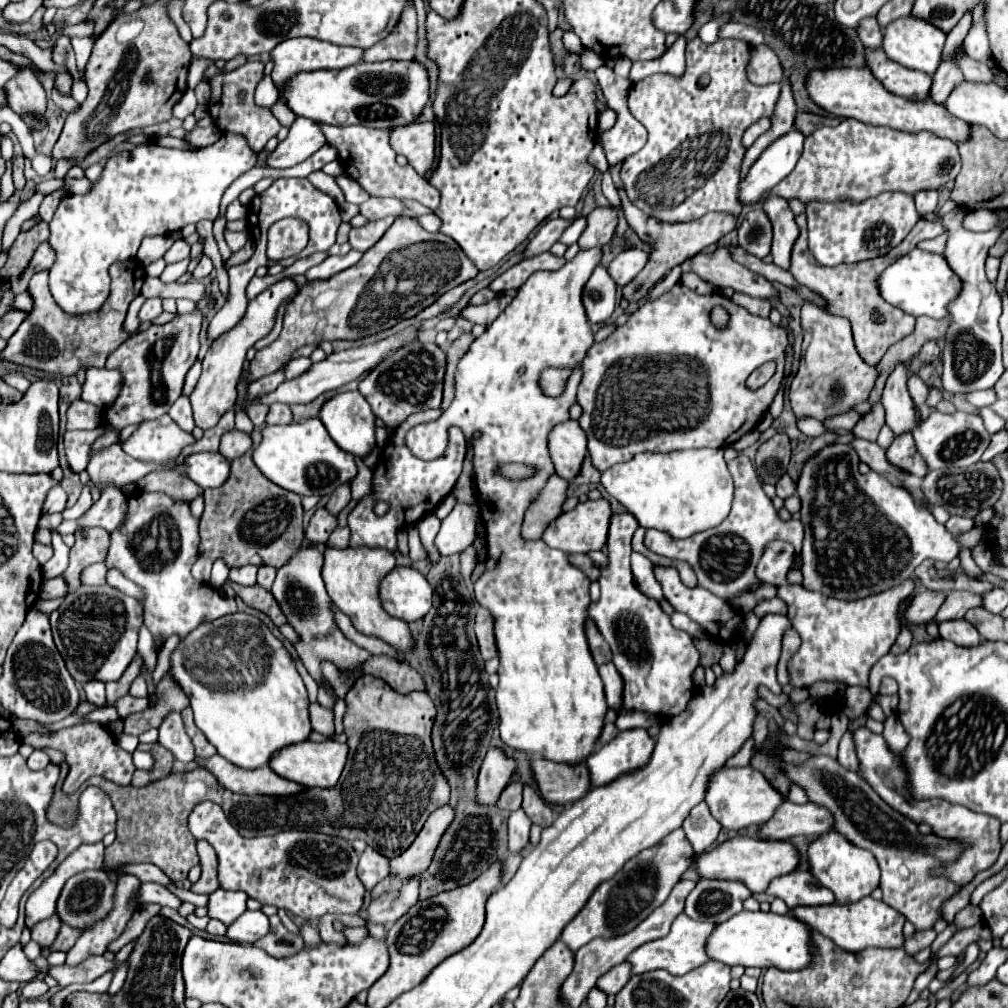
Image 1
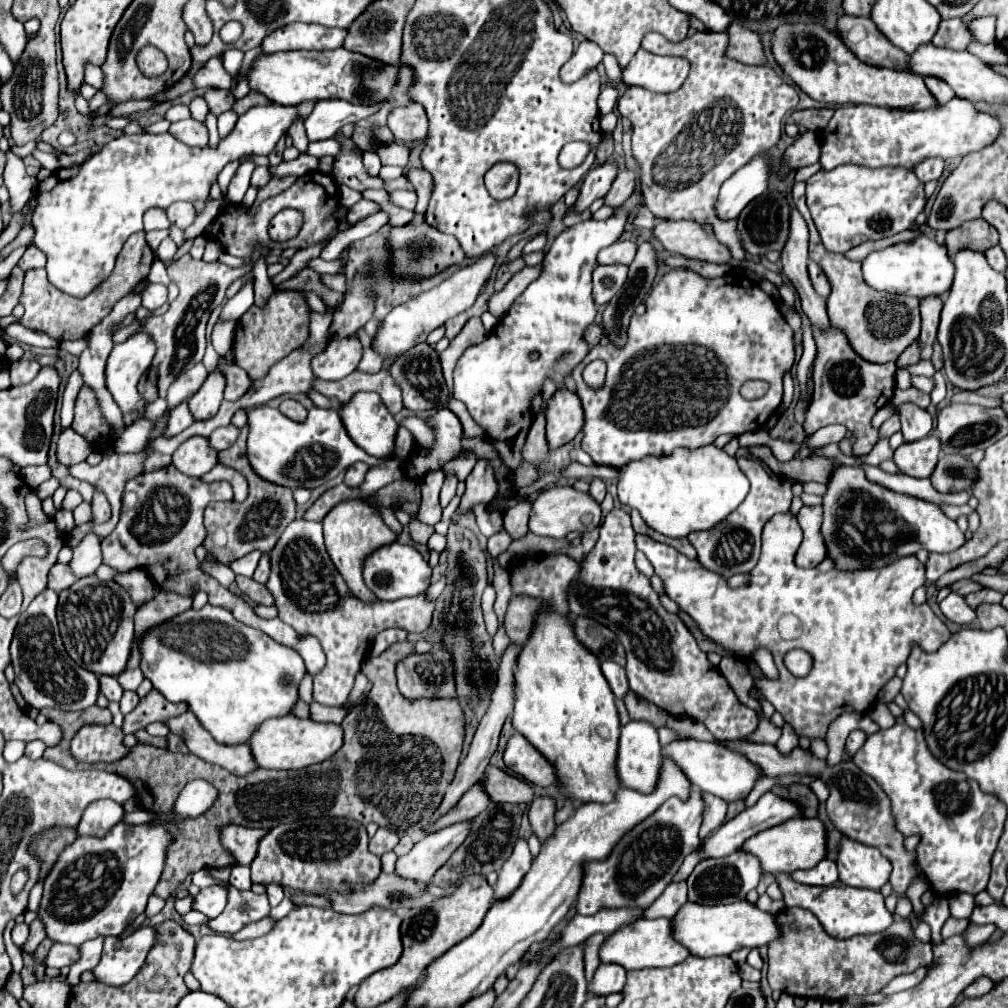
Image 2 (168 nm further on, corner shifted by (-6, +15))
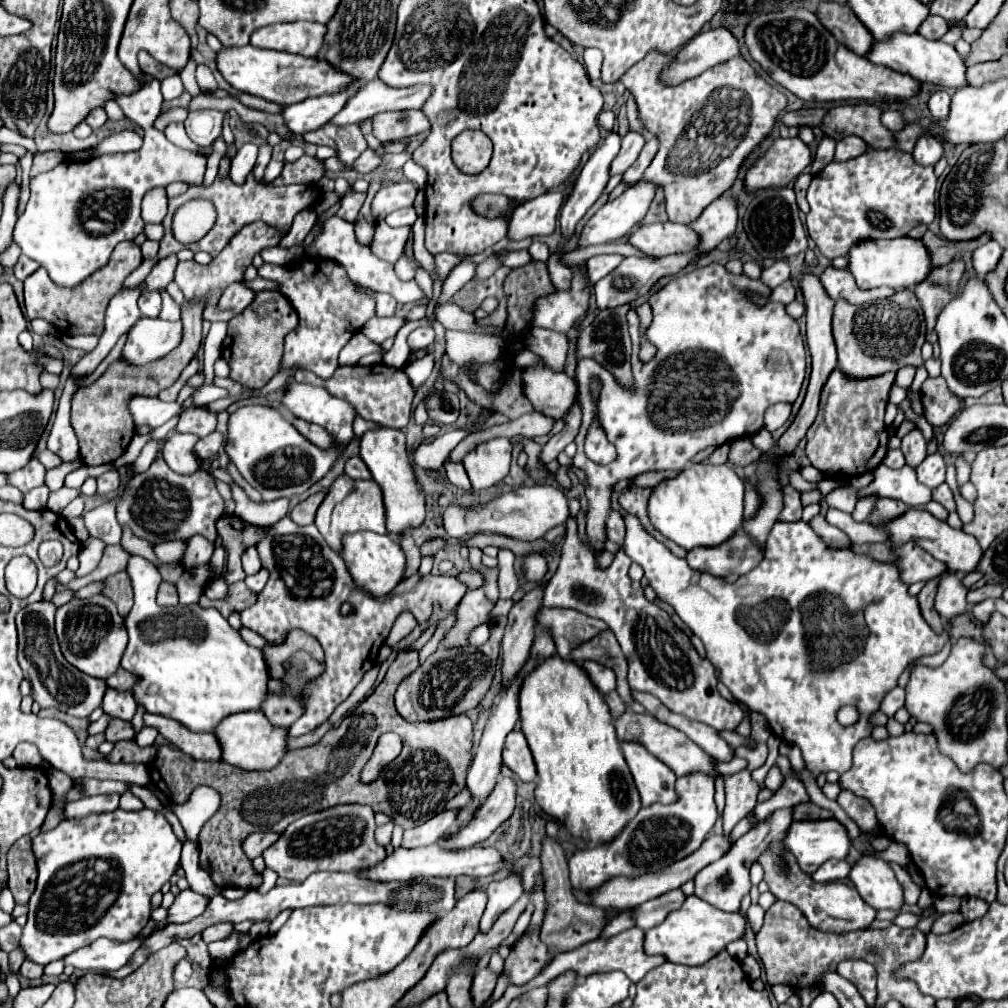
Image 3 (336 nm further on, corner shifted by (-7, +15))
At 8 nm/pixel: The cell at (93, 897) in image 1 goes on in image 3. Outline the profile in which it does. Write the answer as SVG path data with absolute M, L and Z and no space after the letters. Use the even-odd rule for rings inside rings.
M121 810L101 812L85 818L67 818L57 828L41 832L33 838L37 858L37 888L29 900L29 920L23 928L19 948L25 960L49 964L63 960L71 952L93 944L97 938L131 940L141 934L151 914L151 896L173 876L181 858L181 842L177 840L169 820L159 810Z

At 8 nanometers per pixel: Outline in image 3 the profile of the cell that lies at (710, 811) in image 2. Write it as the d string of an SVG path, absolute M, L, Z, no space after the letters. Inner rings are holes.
M719 776L719 780L715 780L715 804L721 814L725 806L725 776Z

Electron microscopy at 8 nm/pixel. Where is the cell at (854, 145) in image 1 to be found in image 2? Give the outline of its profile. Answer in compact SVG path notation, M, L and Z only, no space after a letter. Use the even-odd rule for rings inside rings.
M952 98L948 104L930 110L888 110L878 106L840 106L830 124L822 130L820 166L832 170L840 164L858 164L866 168L902 166L912 170L914 164L930 156L950 160L982 150L996 140L1000 122L988 114L976 112L968 100Z

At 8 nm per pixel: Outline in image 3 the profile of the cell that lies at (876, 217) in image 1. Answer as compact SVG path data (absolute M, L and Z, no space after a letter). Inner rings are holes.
M897 148L867 150L845 162L833 160L815 174L807 190L811 206L807 214L809 236L829 260L847 256L849 248L861 240L907 236L911 228L935 220L935 188L937 176L933 166L915 164L911 152L899 152Z

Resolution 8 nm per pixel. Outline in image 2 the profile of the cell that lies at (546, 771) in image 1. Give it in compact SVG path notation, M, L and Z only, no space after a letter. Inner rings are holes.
M518 732L508 742L508 748L504 752L504 762L510 770L514 770L532 784L550 786L558 782L554 766L548 764L548 760Z

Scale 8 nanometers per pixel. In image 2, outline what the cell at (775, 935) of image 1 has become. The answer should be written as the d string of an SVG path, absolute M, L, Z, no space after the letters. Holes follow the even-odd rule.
M738 900L734 904L702 906L686 902L674 916L674 938L684 944L690 954L696 956L730 956L742 948L760 948L782 938L782 928L776 924L776 916L760 910L748 900Z

